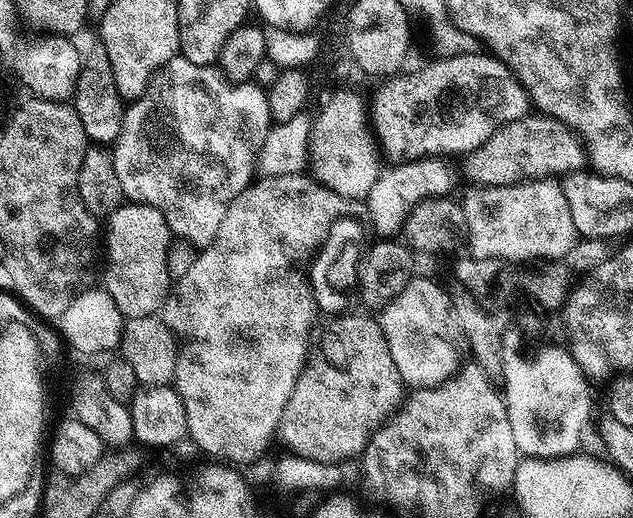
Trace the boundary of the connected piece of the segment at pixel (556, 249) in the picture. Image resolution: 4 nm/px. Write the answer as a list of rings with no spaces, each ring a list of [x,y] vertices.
[[[529,179],[514,185],[479,186],[471,185],[460,198],[463,210],[466,246],[469,255],[481,261],[498,259],[506,264],[528,264],[540,261],[559,261],[579,239],[574,228],[574,218],[566,201],[563,187],[555,179]]]

